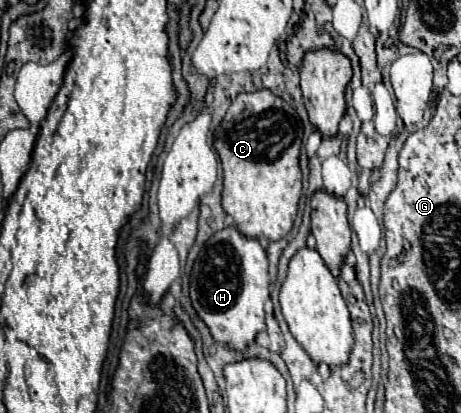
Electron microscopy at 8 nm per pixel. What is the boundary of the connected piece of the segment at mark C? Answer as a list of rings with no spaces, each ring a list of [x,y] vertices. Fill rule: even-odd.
[[[270,89],[240,93],[216,129],[214,147],[224,169],[222,207],[234,217],[240,233],[246,237],[262,233],[268,241],[282,239],[294,225],[302,195],[302,119],[298,111]]]

